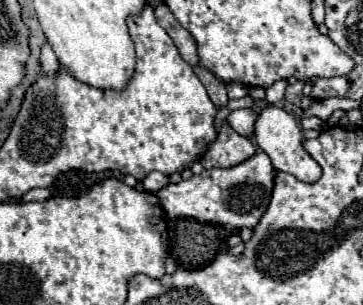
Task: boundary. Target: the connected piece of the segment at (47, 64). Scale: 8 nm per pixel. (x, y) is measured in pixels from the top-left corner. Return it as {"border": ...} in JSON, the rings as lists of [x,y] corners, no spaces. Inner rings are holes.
{"border":[[[48,43],[42,45],[42,49],[40,49],[40,65],[42,65],[42,71],[48,73],[48,75],[52,75],[52,77],[56,75],[58,67],[60,67],[58,57],[56,57],[56,53],[52,51],[52,47]]]}

